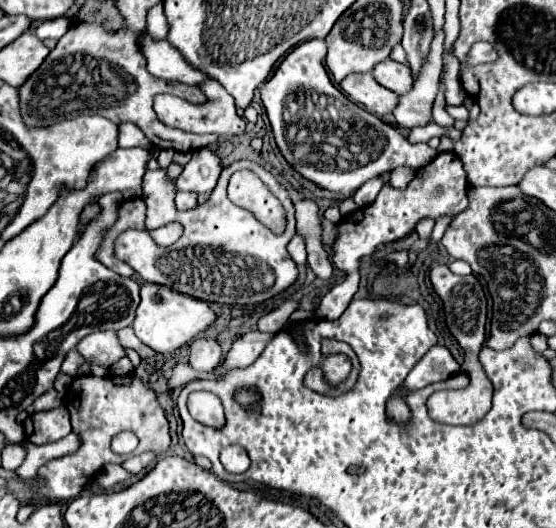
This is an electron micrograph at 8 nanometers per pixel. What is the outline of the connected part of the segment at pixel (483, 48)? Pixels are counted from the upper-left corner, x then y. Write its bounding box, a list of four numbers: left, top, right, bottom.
[467,42,497,66]

